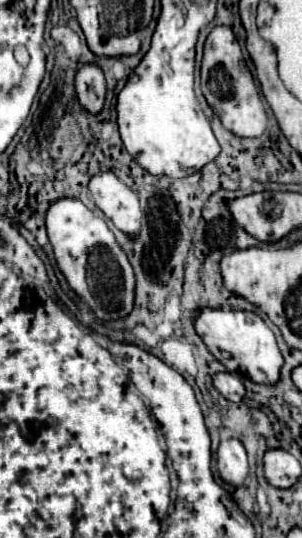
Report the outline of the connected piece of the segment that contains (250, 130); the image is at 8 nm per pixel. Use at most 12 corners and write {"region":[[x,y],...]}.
{"region":[[230,27],[204,43],[202,93],[236,137],[266,109]]}

